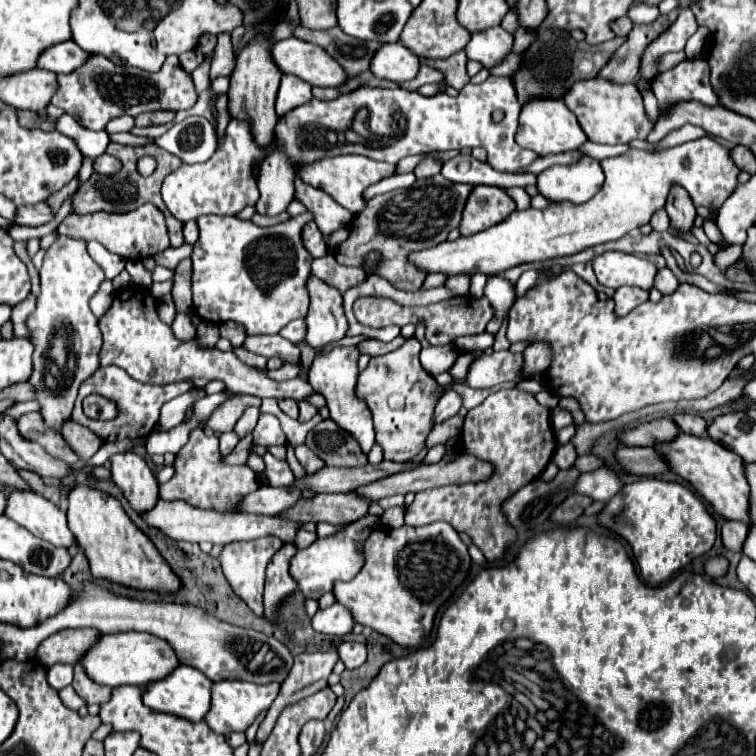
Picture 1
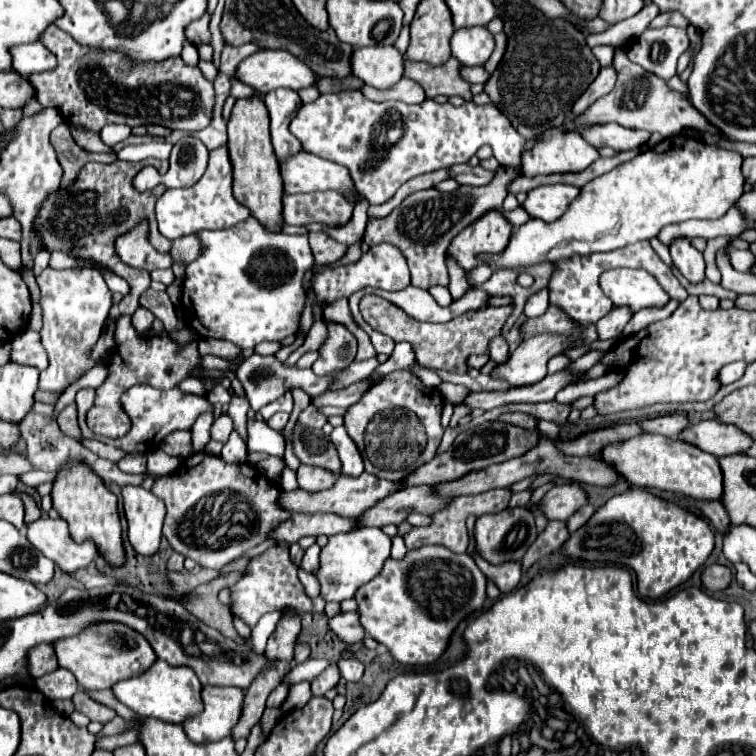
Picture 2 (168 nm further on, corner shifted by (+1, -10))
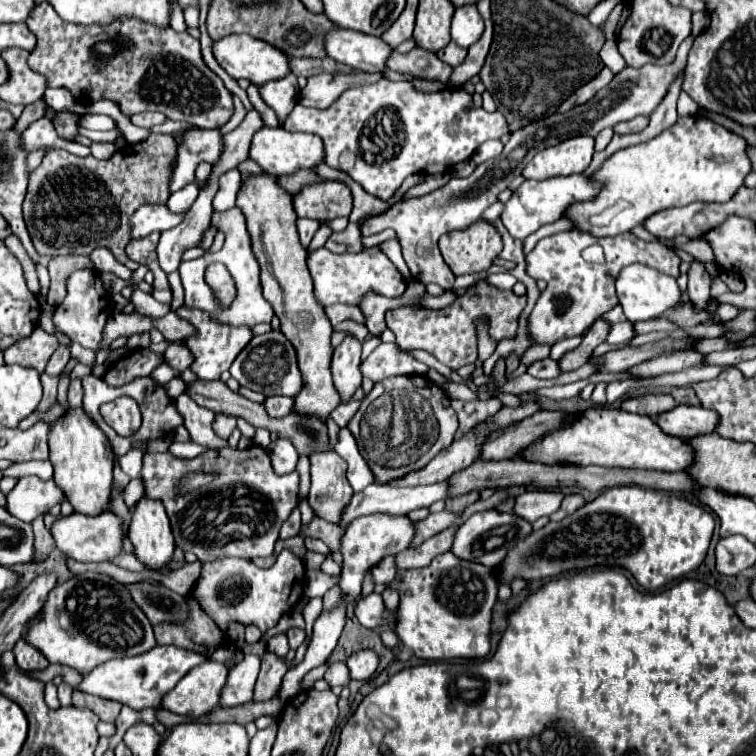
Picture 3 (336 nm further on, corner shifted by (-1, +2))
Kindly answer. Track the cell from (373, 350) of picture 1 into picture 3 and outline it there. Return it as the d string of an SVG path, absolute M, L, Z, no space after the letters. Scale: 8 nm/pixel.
M352 320L340 322L340 324L336 326L336 330L342 330L342 332L348 332L348 334L356 336L360 342L362 342L362 340L366 338L366 334L368 334L368 328L366 328L366 326L362 326L362 324L358 324L358 322L352 322Z

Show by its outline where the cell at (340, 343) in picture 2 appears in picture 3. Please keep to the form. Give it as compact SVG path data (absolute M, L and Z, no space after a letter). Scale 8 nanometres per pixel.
M348 334L344 342L338 348L334 348L332 376L342 402L348 402L362 384L360 354L362 354L362 344L352 334Z

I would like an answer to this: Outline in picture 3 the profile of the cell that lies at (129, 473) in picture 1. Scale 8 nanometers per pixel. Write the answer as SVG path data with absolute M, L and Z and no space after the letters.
M140 500L130 520L130 542L134 556L148 570L162 570L174 556L174 536L168 516L158 500Z

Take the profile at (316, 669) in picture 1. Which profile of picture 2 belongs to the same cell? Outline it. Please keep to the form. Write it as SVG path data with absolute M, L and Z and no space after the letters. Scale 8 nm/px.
M328 666L316 680L312 680L312 694L314 694L314 696L326 694L332 686L338 684L338 680L340 680L338 666Z

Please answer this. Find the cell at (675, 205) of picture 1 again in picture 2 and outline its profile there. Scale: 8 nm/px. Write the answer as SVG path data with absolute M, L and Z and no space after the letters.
M688 238L674 240L670 244L670 254L674 266L690 280L690 282L700 282L704 280L704 258L702 254L690 244Z

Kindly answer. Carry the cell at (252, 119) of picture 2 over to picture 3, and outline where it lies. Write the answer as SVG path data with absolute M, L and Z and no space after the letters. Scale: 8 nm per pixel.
M270 174L250 176L242 182L236 198L236 206L246 216L246 228L252 242L252 252L260 264L260 284L264 298L272 304L274 314L280 318L282 334L292 342L298 354L298 368L302 372L302 390L294 396L294 412L300 416L316 416L322 422L340 404L340 396L332 384L330 360L332 360L332 324L314 296L314 284L306 266L306 248L298 240L296 212L292 198L278 188L278 182Z

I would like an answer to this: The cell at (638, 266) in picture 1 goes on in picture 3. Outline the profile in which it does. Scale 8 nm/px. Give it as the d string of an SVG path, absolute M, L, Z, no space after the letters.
M642 264L626 266L620 272L620 276L616 280L616 294L618 294L620 306L624 308L624 316L632 324L664 316L670 308L674 308L680 302L680 296L682 296L680 288L676 284L676 278L670 278L670 276L666 276L658 270L652 270L648 266L642 266Z

